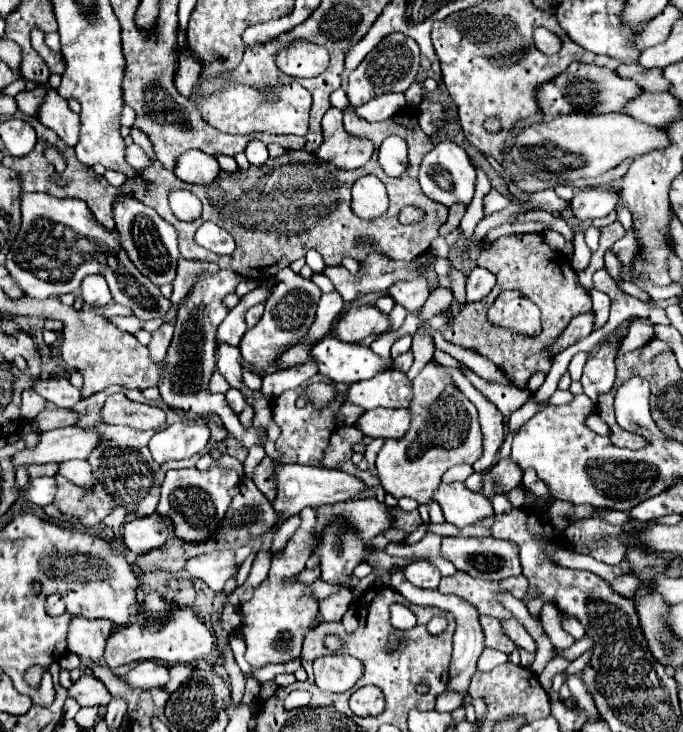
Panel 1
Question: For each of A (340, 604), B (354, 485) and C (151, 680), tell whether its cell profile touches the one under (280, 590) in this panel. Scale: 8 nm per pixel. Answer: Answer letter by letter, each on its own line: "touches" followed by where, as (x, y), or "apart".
A: touches (319, 611)
B: touches (304, 507)
C: apart

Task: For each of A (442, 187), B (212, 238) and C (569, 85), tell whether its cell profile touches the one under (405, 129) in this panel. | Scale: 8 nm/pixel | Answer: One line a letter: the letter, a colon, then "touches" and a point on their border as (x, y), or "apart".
A: touches (420, 185)
B: touches (223, 229)
C: apart

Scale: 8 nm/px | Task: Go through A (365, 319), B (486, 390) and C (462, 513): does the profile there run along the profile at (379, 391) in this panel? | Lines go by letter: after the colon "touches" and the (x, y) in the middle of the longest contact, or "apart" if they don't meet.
A: apart
B: apart
C: apart

